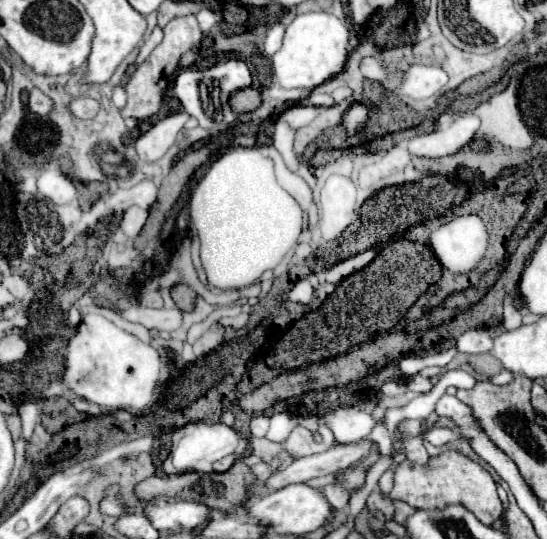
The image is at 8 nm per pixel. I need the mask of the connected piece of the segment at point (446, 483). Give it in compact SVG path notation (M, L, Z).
M446 452L446 454L438 456L438 458L430 458L428 468L418 466L418 464L410 462L410 460L400 462L400 464L396 466L396 470L394 470L394 488L392 488L390 494L384 494L384 496L388 496L390 500L404 500L404 502L408 502L408 504L414 506L414 508L424 508L424 500L446 500L444 504L462 504L462 506L466 506L480 522L494 522L494 520L498 520L498 518L502 516L502 500L500 500L500 496L498 496L498 492L496 492L496 482L494 482L494 478L492 478L480 464L468 460L468 458L462 456L460 452Z

